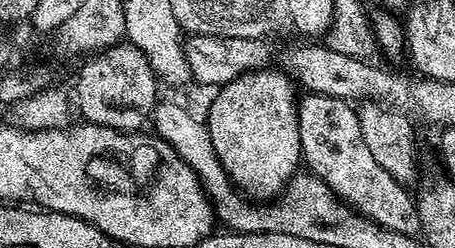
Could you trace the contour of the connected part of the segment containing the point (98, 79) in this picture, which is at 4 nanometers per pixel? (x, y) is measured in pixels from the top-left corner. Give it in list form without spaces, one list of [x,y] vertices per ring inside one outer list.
[[[118,43],[93,53],[85,62],[77,73],[77,97],[75,93],[82,118],[88,124],[109,126],[121,132],[140,130],[159,99],[159,82],[143,51],[130,43]]]

